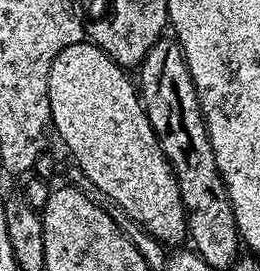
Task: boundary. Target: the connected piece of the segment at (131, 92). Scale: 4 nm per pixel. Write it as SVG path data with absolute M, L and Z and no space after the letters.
M83 40L64 48L48 76L48 100L50 101L50 120L53 129L58 129L64 145L70 149L76 165L82 169L82 178L92 180L104 196L116 200L132 220L136 220L156 241L174 248L187 241L186 209L180 200L180 188L170 167L170 161L160 148L154 135L152 124L140 101L139 91L130 83L125 69L117 66L98 46L89 40Z

